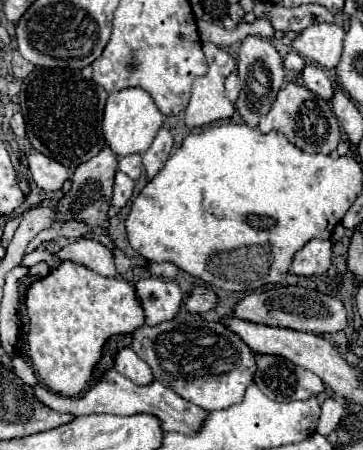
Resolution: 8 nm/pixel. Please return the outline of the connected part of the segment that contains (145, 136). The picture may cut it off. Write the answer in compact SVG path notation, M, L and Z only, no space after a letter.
M122 89L108 95L102 119L102 133L114 155L124 157L132 153L144 153L152 139L156 137L158 129L162 127L164 115L158 111L156 103L144 89Z

